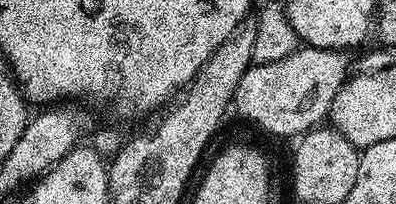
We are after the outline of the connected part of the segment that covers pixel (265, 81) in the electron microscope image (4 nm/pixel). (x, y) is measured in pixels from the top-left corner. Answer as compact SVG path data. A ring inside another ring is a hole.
M298 47L285 58L274 61L252 64L239 79L233 93L232 108L245 121L258 125L265 133L273 137L293 137L304 135L310 129L320 126L329 116L329 108L337 92L341 90L342 81L346 80L349 69L348 52L339 49L310 49Z

